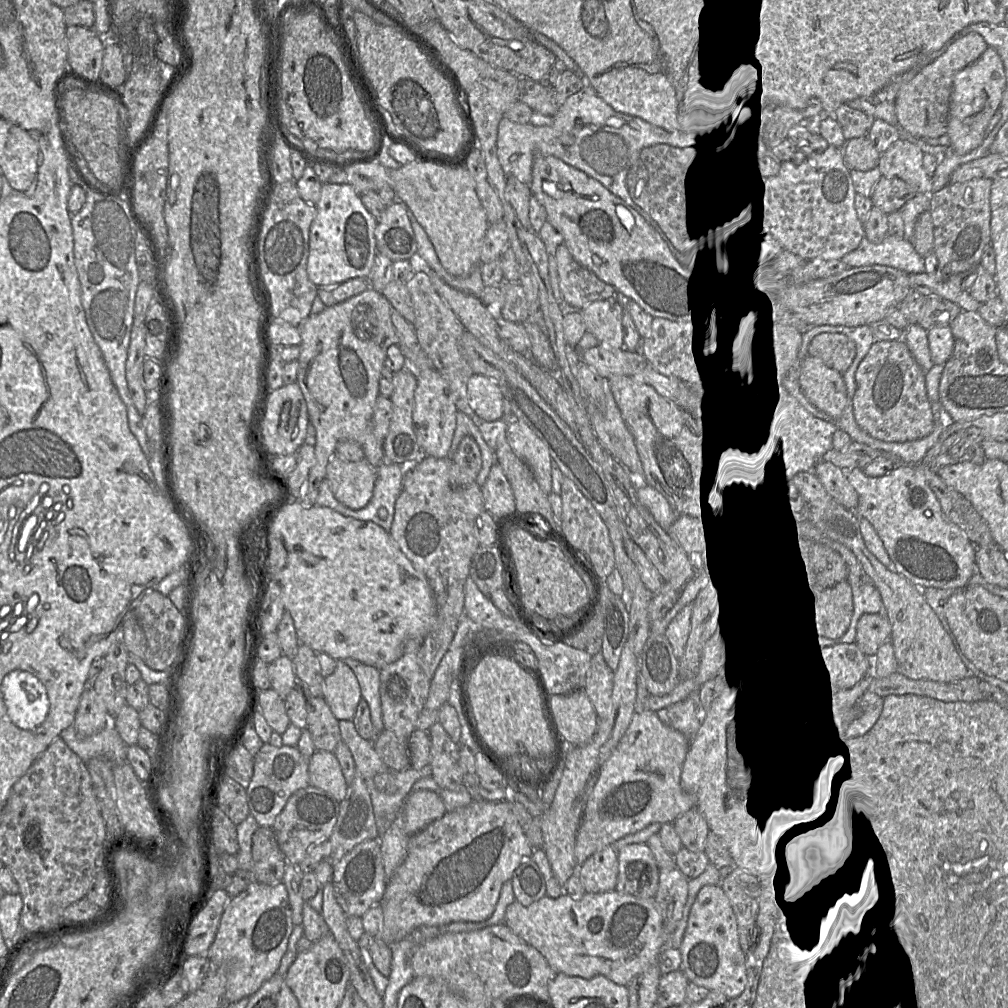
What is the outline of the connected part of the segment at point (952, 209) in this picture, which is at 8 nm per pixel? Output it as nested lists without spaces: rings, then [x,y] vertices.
[[[976,178],[963,183],[949,183],[931,194],[930,212],[934,227],[934,252],[946,277],[966,274],[966,287],[969,290],[976,278],[976,269],[980,264],[984,249],[990,244],[990,193],[993,180]]]

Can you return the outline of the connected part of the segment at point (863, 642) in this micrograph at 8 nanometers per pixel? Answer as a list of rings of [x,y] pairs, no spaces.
[[[886,610],[878,613],[864,613],[856,626],[856,642],[867,656],[873,656],[879,646],[890,639],[892,626]]]

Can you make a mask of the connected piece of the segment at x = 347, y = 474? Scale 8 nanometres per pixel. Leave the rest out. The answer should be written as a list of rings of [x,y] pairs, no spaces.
[[[333,455],[326,468],[326,479],[334,497],[352,509],[363,508],[373,495],[376,468],[365,459],[350,462]]]

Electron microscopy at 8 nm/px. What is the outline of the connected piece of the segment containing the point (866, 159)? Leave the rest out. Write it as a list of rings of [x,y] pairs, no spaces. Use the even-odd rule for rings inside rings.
[[[868,137],[848,140],[842,148],[842,154],[849,170],[861,171],[878,167],[881,156]]]

